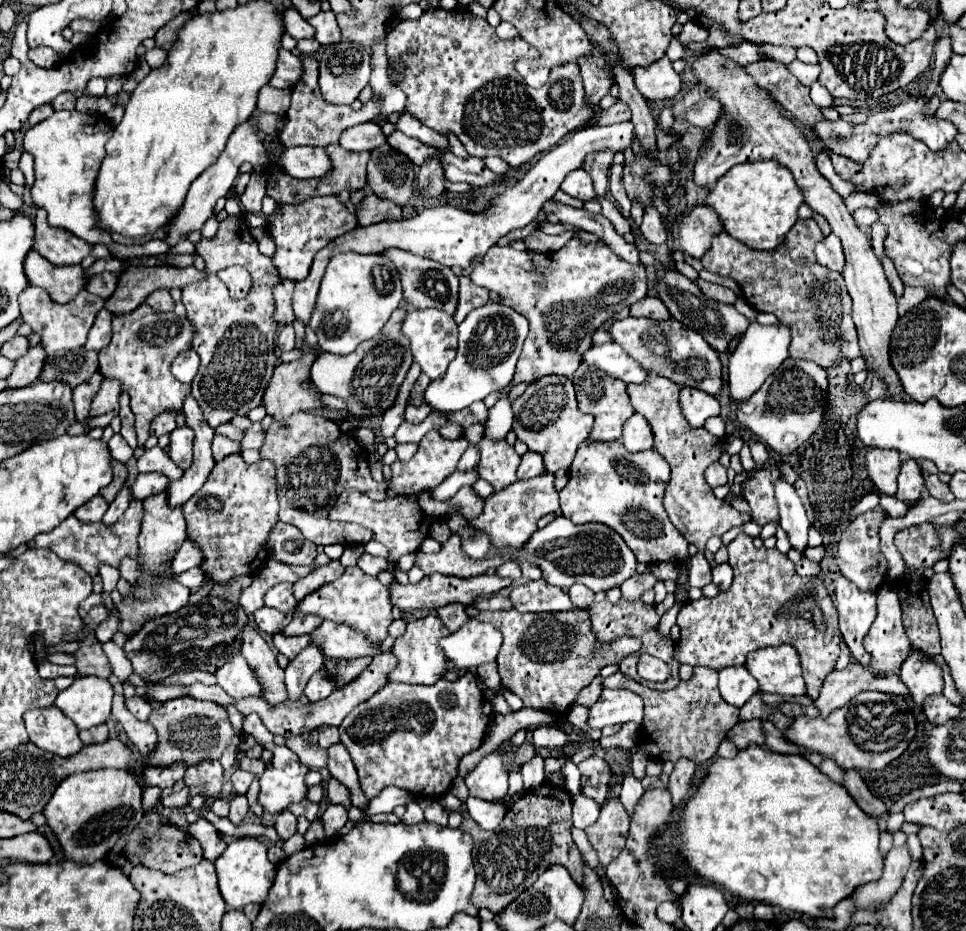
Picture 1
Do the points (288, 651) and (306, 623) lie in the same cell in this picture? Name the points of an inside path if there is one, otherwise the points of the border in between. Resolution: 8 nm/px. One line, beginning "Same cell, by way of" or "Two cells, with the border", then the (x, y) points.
Two cells, with the border (279, 634), (283, 635), (284, 637), (309, 635)

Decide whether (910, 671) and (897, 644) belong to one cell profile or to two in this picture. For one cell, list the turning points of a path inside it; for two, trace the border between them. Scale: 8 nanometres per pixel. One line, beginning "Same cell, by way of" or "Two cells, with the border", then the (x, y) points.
Two cells, with the border (908, 697), (908, 688), (902, 683), (899, 672), (902, 663), (913, 651)

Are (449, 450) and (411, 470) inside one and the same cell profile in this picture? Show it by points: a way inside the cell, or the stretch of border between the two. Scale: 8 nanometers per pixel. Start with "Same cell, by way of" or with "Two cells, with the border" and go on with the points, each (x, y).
Same cell, by way of (447, 460)

